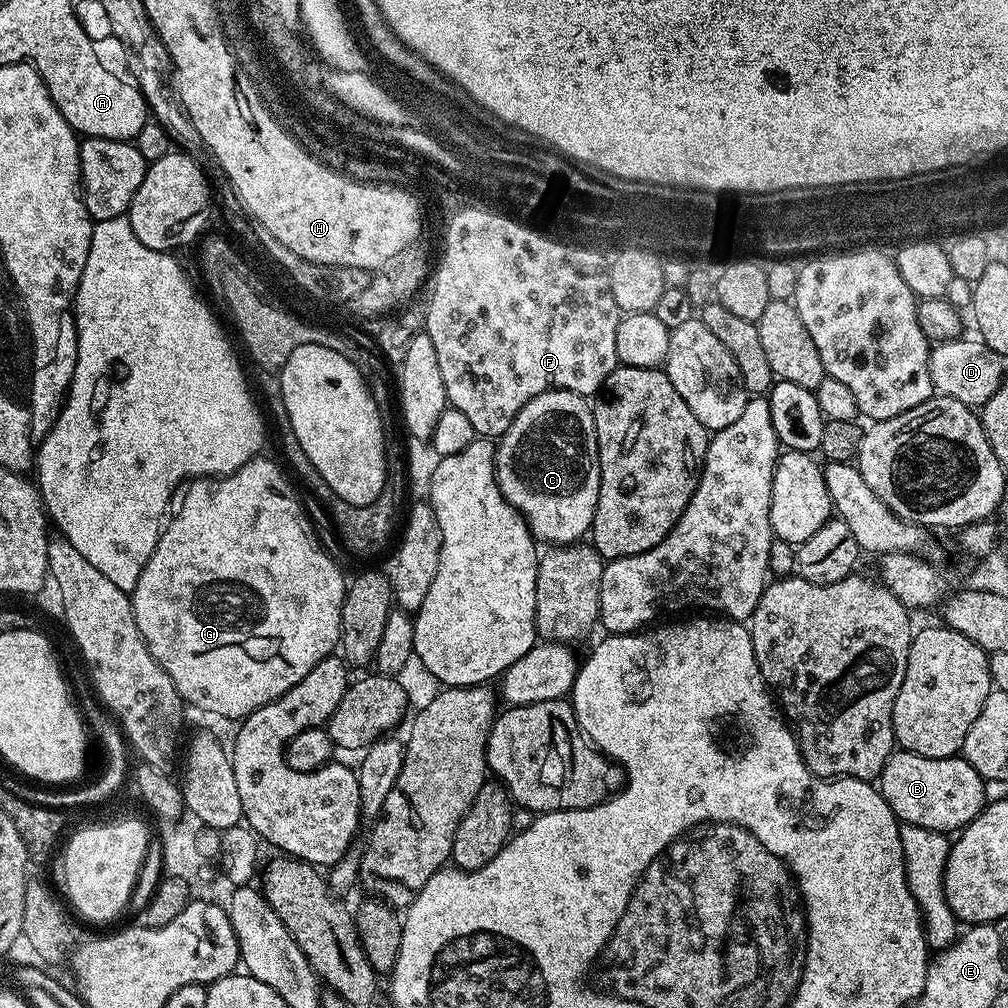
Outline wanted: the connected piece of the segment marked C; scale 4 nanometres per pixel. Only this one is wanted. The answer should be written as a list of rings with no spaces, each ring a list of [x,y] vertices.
[[[553,390],[526,402],[496,444],[496,481],[537,541],[545,540],[548,546],[583,541],[592,527],[600,493],[598,438],[585,397]]]

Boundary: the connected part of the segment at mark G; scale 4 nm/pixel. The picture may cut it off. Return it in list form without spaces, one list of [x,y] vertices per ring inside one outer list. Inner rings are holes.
[[[257,458],[246,462],[237,472],[231,472],[228,476],[193,479],[187,488],[188,493],[185,494],[176,517],[163,525],[154,554],[150,554],[134,590],[130,593],[133,617],[137,620],[138,630],[150,654],[173,680],[185,705],[193,704],[204,712],[213,712],[216,716],[229,716],[230,719],[239,721],[254,710],[271,704],[273,700],[286,694],[286,690],[298,686],[298,682],[302,682],[302,678],[306,678],[306,674],[310,674],[310,670],[314,670],[314,666],[318,666],[322,658],[337,651],[346,576],[344,580],[339,566],[328,557],[311,518],[304,513],[295,490],[288,485],[283,470],[274,461]]]

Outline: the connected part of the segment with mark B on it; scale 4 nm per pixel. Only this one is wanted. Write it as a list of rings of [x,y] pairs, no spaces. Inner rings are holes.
[[[893,751],[880,771],[878,787],[897,820],[945,834],[959,833],[986,803],[985,780],[959,755],[926,758],[913,752]]]

